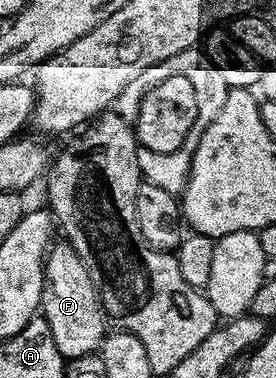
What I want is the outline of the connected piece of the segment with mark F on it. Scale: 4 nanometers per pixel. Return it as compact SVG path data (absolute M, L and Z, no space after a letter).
M67 242L53 243L44 257L44 285L40 299L40 312L50 326L54 346L64 355L65 361L99 353L106 335L106 313L100 304L94 282L82 266L82 258Z

